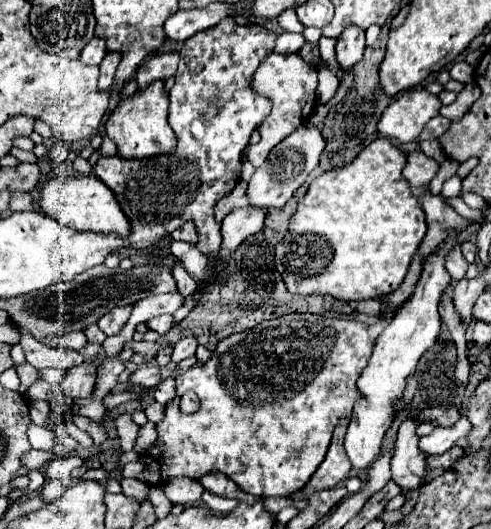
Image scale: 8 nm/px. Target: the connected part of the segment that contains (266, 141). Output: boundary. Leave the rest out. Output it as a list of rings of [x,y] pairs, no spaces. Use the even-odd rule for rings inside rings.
[[[269,53],[261,65],[257,67],[253,81],[251,81],[251,89],[253,93],[265,97],[271,101],[273,109],[271,113],[265,117],[265,121],[257,127],[261,141],[257,145],[251,145],[247,151],[247,159],[253,167],[263,165],[263,161],[267,159],[269,151],[283,141],[289,133],[293,133],[303,121],[309,119],[311,111],[313,111],[313,103],[315,103],[315,89],[317,89],[317,69],[309,63],[303,61],[303,57],[299,53],[289,53],[289,55],[279,55],[279,53]]]

